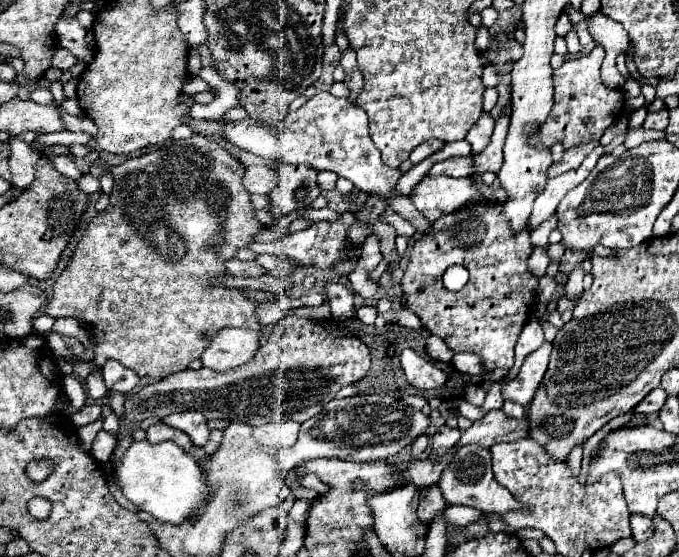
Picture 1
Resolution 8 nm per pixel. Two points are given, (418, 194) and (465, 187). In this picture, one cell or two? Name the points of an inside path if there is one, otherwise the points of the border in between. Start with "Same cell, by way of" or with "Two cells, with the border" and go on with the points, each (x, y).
Same cell, by way of (440, 195)

